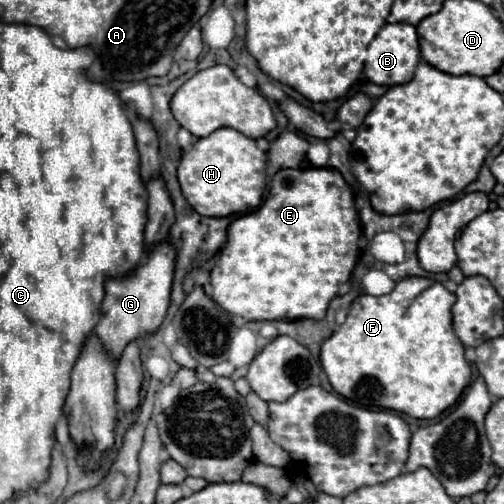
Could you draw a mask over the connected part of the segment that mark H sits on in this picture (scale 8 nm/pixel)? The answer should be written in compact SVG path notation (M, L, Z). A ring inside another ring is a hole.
M219 128L209 136L199 138L195 146L183 154L177 168L181 192L201 216L231 216L257 208L263 200L263 176L265 152L257 148L255 140L233 128Z

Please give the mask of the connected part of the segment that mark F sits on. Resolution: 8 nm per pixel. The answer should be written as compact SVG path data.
M409 276L409 278L403 278L395 284L395 288L389 292L389 294L383 294L383 296L371 296L371 294L361 294L359 298L353 300L351 304L351 310L347 314L347 320L341 324L341 328L337 332L333 332L323 344L321 344L321 366L333 386L333 390L341 396L345 396L347 400L351 400L353 404L359 404L363 408L385 408L385 410L397 410L397 412L403 412L411 418L425 418L425 420L431 420L431 418L437 418L445 408L453 406L457 402L457 398L461 396L463 388L469 384L471 380L471 366L469 362L465 360L463 356L463 344L459 344L459 338L455 336L453 328L451 328L451 308L455 304L455 296L443 288L439 282L433 282L429 278L421 278L421 276Z

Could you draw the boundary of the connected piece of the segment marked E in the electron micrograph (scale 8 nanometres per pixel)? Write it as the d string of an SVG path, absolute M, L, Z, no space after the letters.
M295 168L295 170L283 170L283 172L277 172L271 180L271 186L269 188L269 194L265 198L265 202L249 212L249 214L243 214L239 218L235 218L229 228L227 228L227 244L225 248L219 252L219 260L215 264L215 268L211 270L211 286L213 286L213 300L229 314L235 314L235 316L241 316L249 322L261 322L261 320L297 320L297 318L313 318L313 320L321 320L329 308L329 302L337 296L339 292L339 286L349 282L351 278L351 270L357 262L357 254L359 254L359 236L361 236L361 226L359 226L359 214L357 214L357 208L355 208L355 202L353 202L353 194L347 186L347 182L343 180L343 176L339 172L335 172L333 168Z

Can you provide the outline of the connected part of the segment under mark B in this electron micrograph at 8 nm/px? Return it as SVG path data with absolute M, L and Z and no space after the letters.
M385 24L367 48L367 60L365 60L363 72L373 84L383 84L383 86L407 84L413 78L419 62L421 62L421 48L419 48L419 36L417 36L415 26Z

